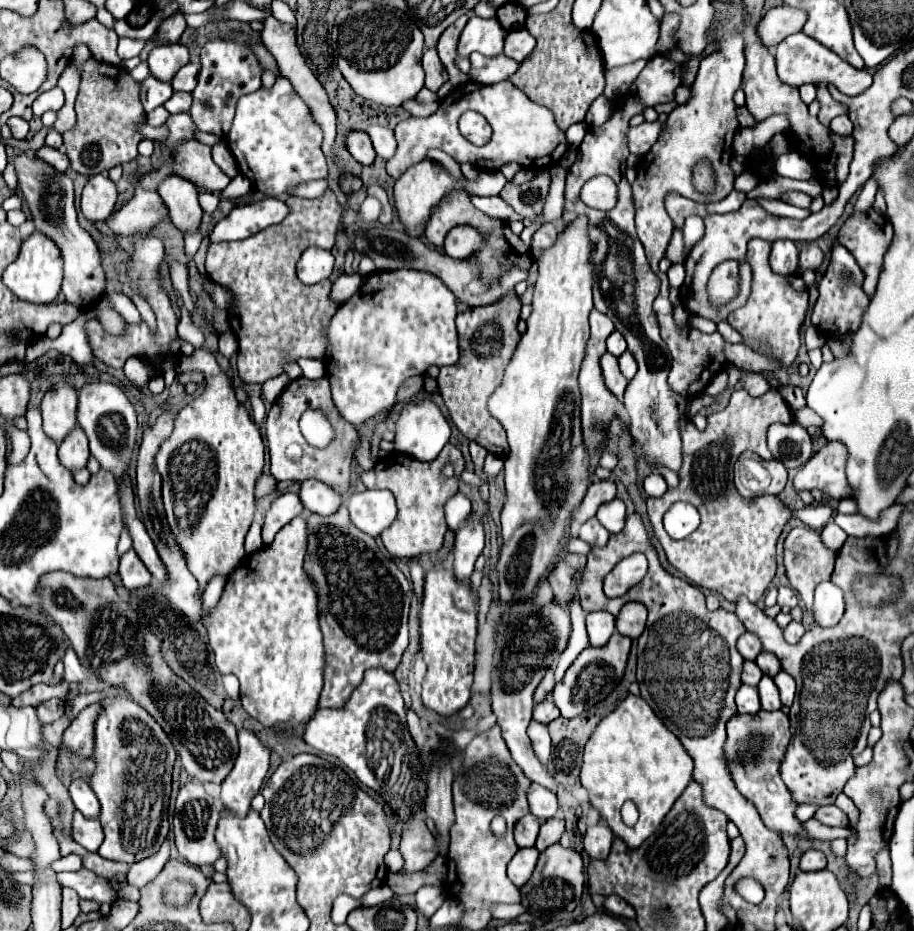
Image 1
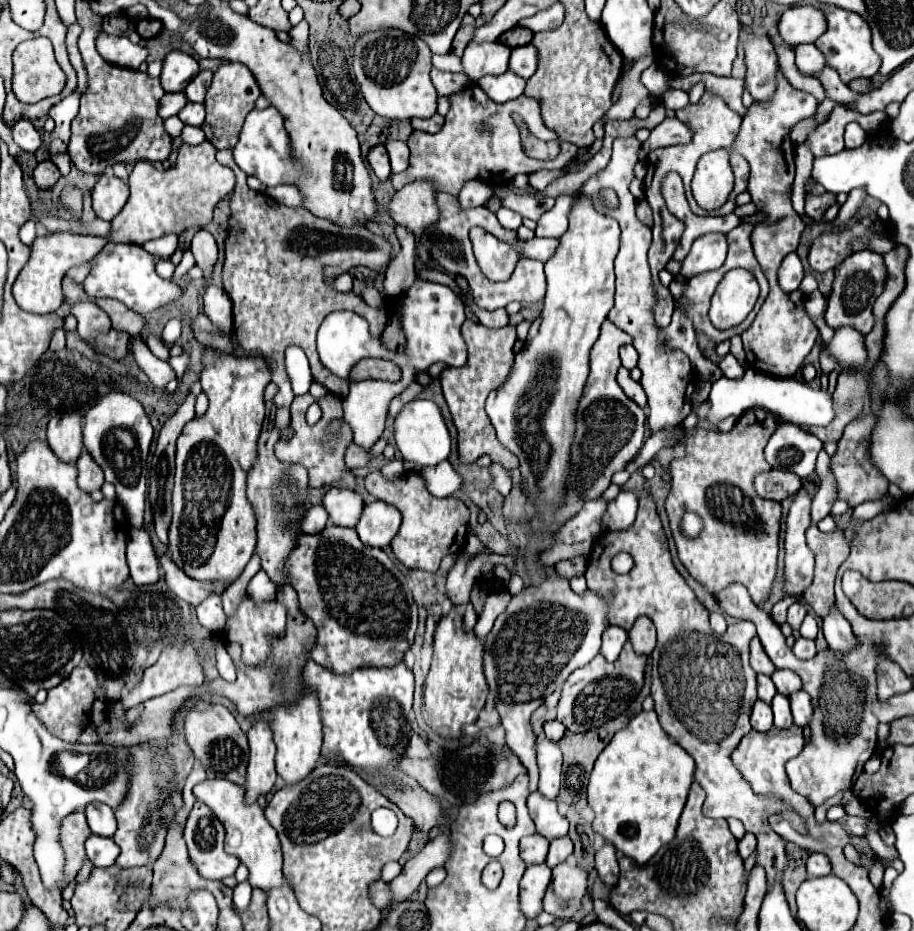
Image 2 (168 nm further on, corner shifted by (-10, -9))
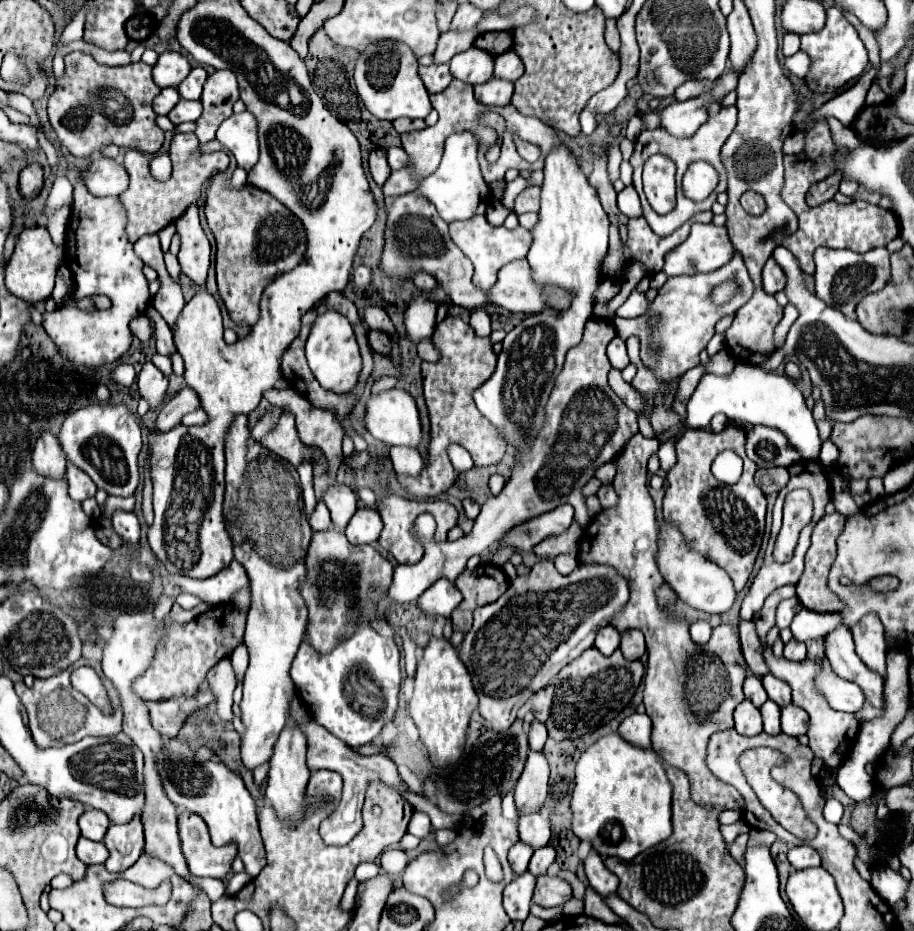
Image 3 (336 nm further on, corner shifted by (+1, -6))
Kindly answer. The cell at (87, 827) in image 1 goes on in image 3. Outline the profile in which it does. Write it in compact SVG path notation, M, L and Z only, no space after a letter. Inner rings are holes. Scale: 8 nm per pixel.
M80 838L78 846L76 846L76 856L86 864L104 864L108 858L108 850L102 842L92 842L88 838Z

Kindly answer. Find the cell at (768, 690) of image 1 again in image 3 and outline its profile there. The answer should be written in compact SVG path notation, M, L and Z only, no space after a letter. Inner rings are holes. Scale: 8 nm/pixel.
M766 700L766 704L760 708L764 718L764 732L766 734L780 734L780 706L772 700Z

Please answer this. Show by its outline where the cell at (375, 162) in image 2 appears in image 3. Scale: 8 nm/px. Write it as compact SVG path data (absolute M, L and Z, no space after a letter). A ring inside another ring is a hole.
M376 148L370 152L370 172L372 172L372 178L378 186L382 186L388 176L390 176L390 164L386 160L386 150L384 148Z

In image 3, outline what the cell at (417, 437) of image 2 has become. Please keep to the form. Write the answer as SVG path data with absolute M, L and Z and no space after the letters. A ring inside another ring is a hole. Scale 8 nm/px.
M392 388L392 390L380 392L380 394L372 394L366 402L364 426L376 440L390 444L390 446L416 446L420 442L420 434L422 434L416 402L402 388Z

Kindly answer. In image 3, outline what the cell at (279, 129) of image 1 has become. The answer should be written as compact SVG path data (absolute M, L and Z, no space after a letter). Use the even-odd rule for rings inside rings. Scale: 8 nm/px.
M250 112L232 114L230 118L226 118L220 124L216 138L224 144L226 150L230 150L234 154L240 168L250 170L256 164L258 128L256 128L256 118Z

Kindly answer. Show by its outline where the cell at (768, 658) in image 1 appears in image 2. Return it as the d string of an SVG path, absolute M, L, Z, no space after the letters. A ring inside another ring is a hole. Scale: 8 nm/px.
M777 669L777 671L771 675L771 679L773 679L777 691L783 693L783 695L787 695L787 697L789 697L791 693L795 693L795 691L801 689L801 679L799 679L799 675L795 675L793 671Z

